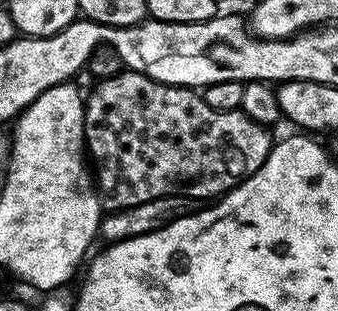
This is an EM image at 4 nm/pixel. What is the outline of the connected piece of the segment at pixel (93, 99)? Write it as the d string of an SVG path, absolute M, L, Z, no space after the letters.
M126 70L111 78L103 78L95 86L98 87L91 94L87 93L84 98L86 103L86 148L92 159L93 169L96 171L98 196L107 211L136 208L136 204L148 204L148 200L156 200L165 194L182 194L186 198L195 200L201 200L201 198L217 199L232 187L241 184L248 176L255 174L260 168L260 164L264 164L264 160L270 155L272 137L270 138L271 131L267 127L261 126L259 122L243 114L241 110L216 112L216 108L208 108L208 104L204 104L201 93L195 92L191 87L169 86L163 82L152 80L146 74L138 74L135 70Z

